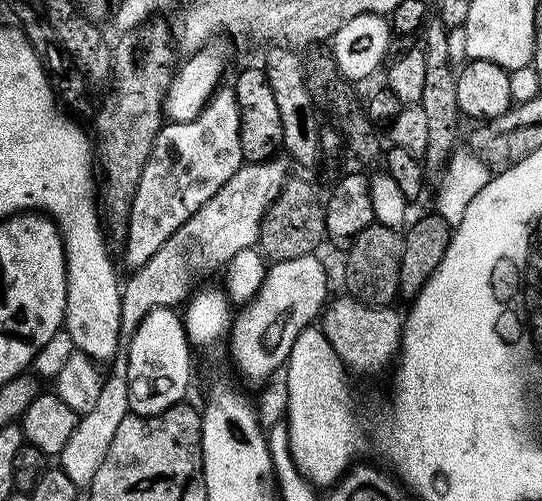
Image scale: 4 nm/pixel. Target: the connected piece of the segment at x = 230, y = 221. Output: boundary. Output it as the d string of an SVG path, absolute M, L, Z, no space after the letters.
M273 156L268 160L249 161L243 166L205 203L187 222L173 232L160 249L152 254L152 258L142 268L133 271L130 280L122 288L121 298L121 334L119 345L127 348L131 344L131 338L138 329L139 322L152 310L158 308L176 308L183 305L193 293L192 282L196 275L206 274L216 269L218 271L229 264L240 250L255 247L259 236L260 226L264 214L270 208L272 202L282 193L289 174L288 166L281 156Z

